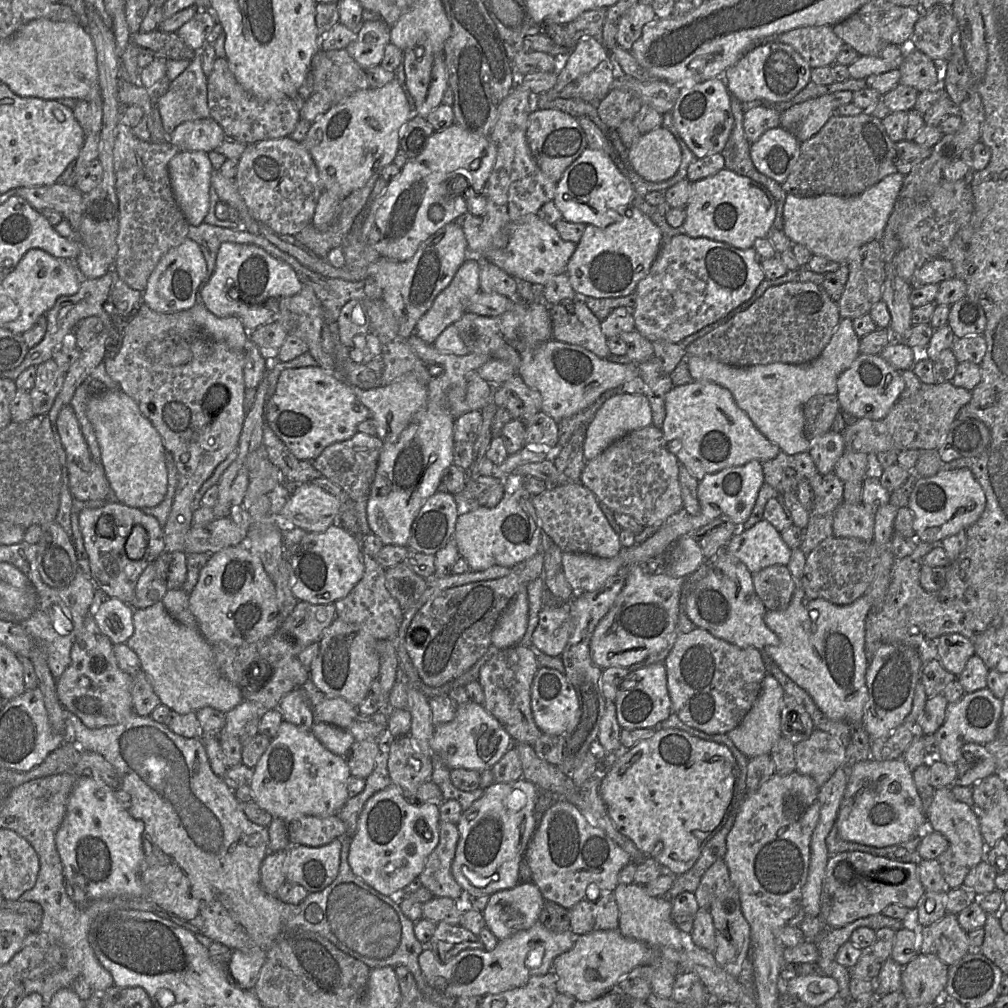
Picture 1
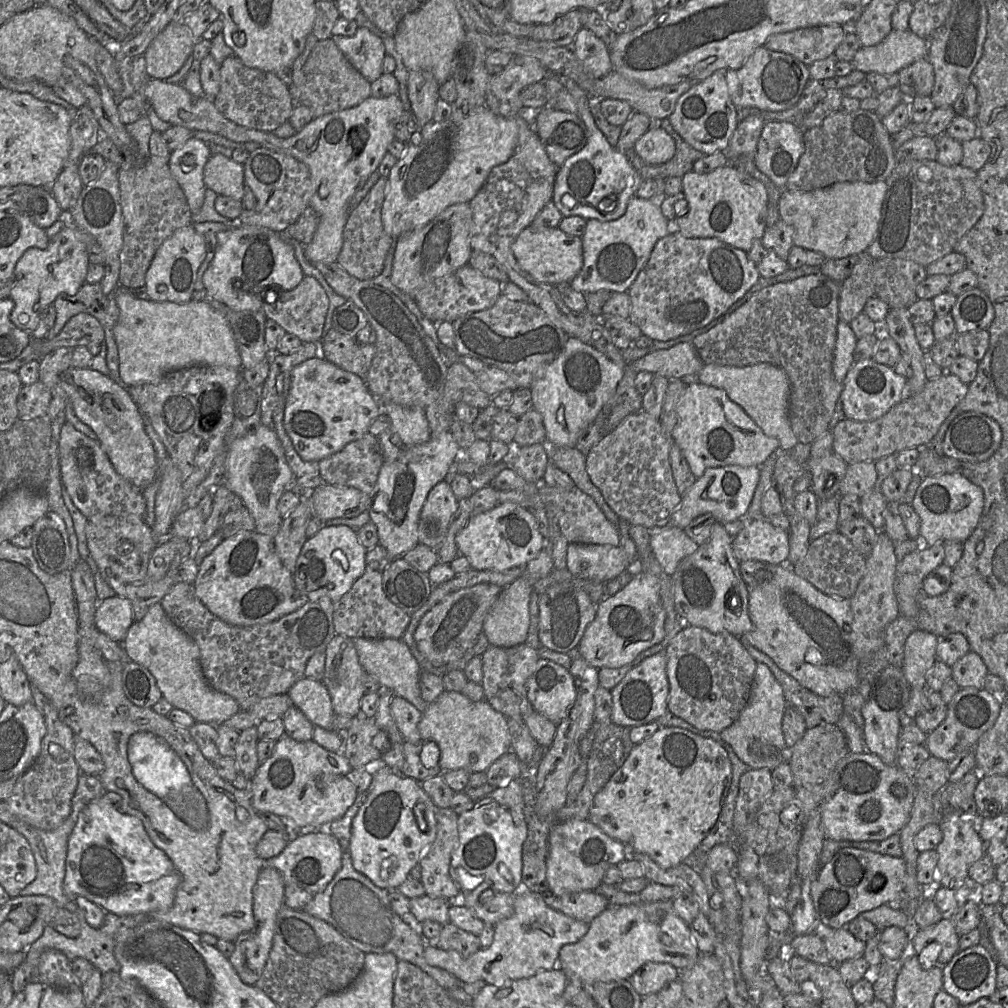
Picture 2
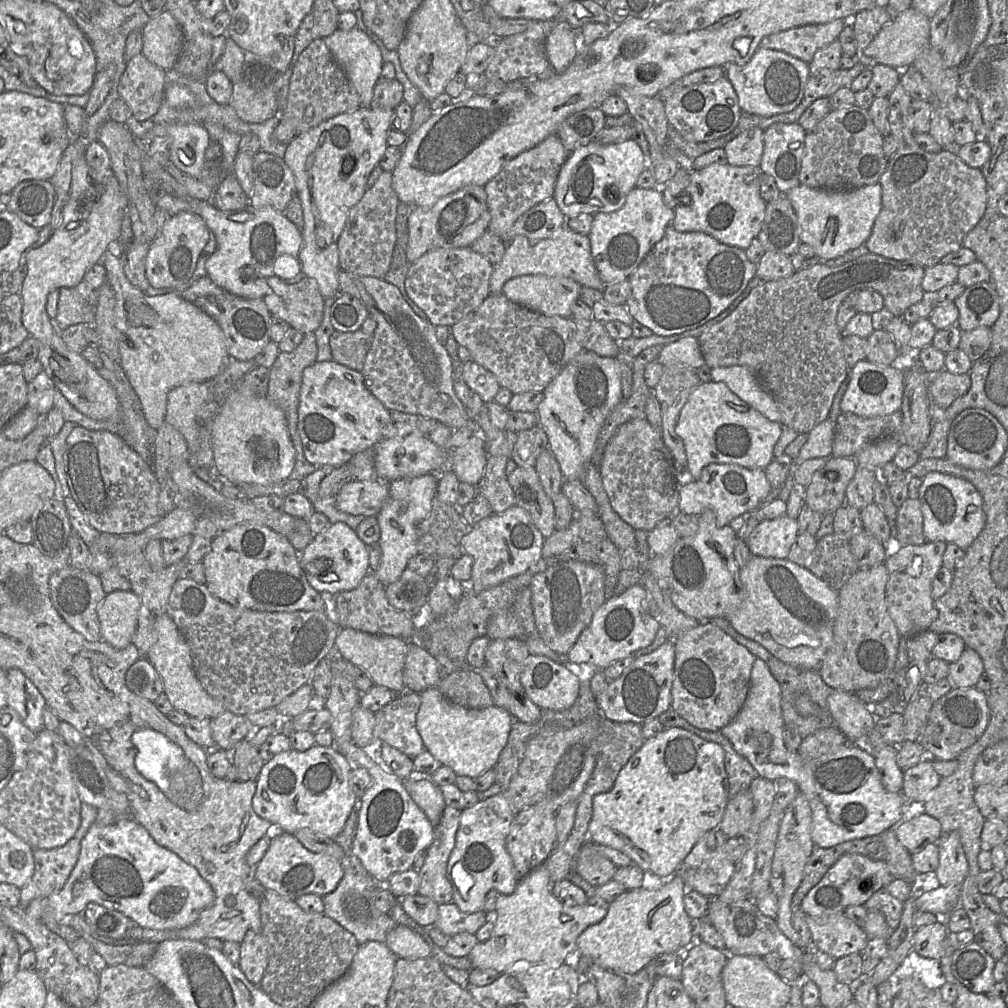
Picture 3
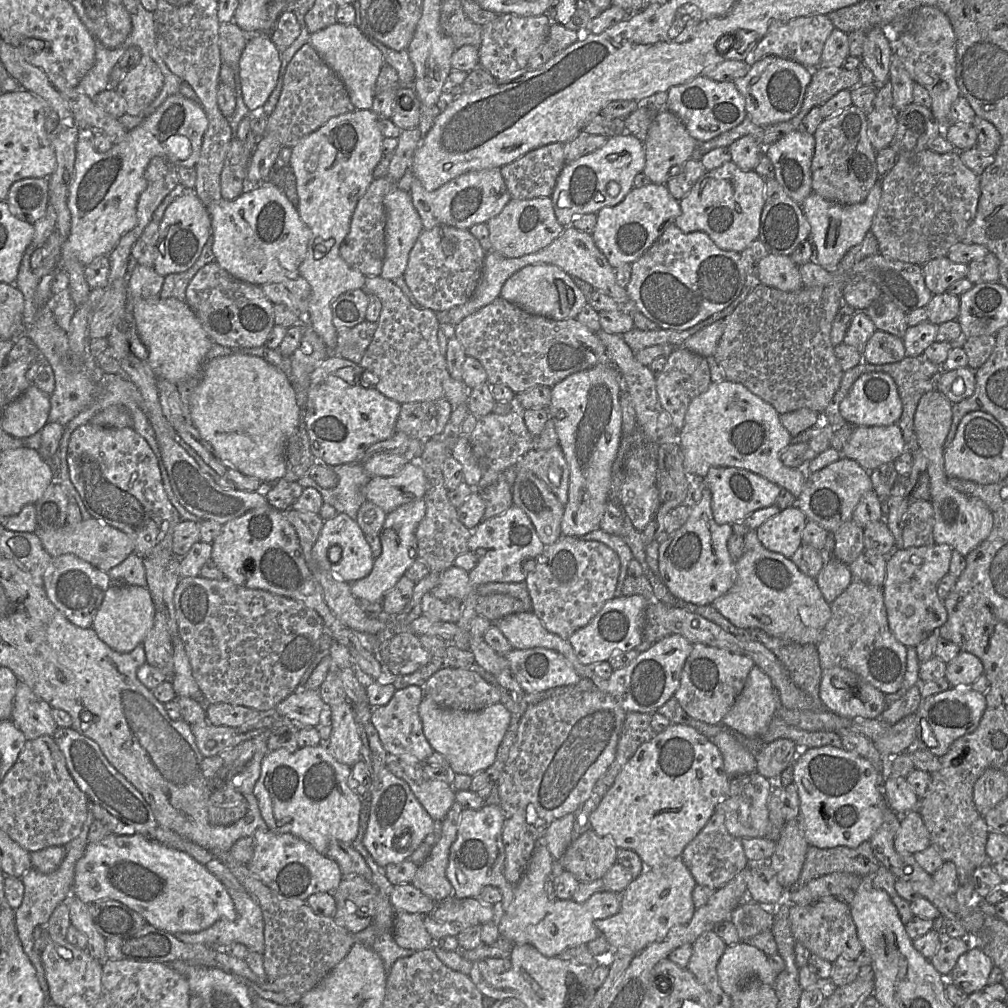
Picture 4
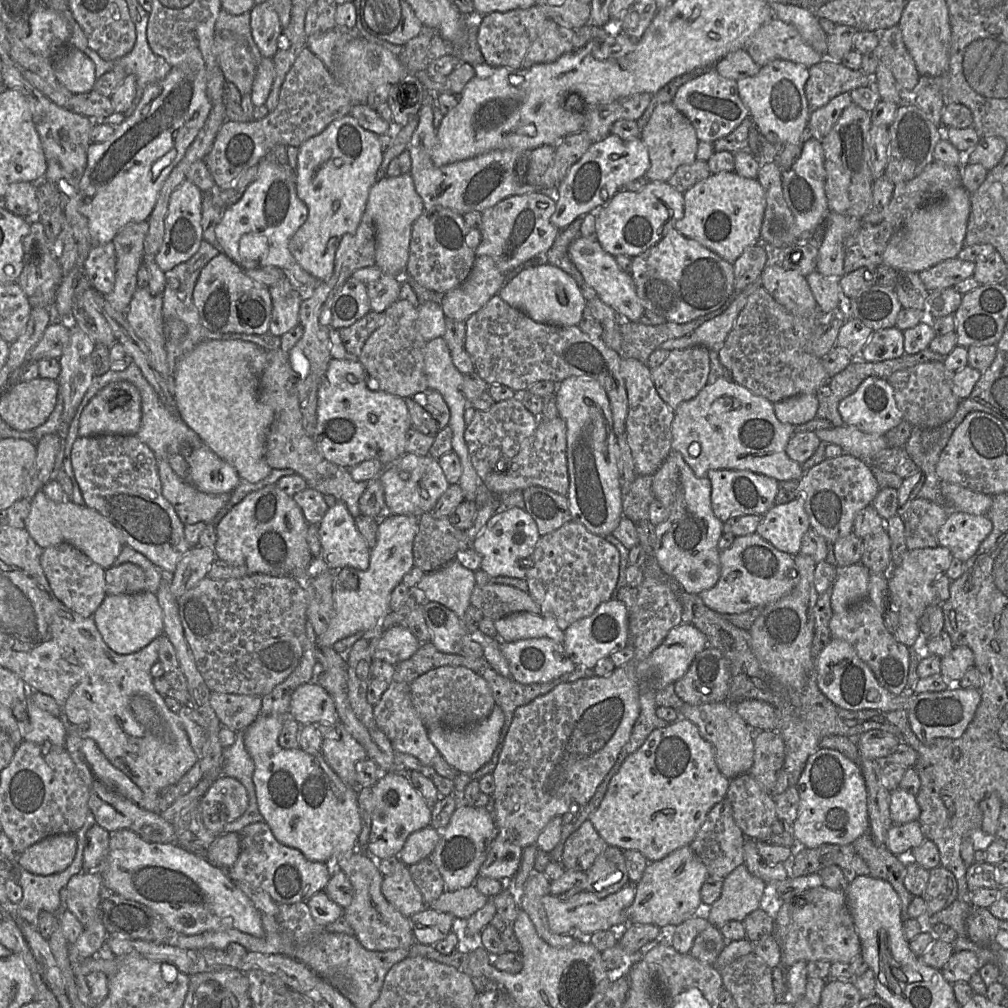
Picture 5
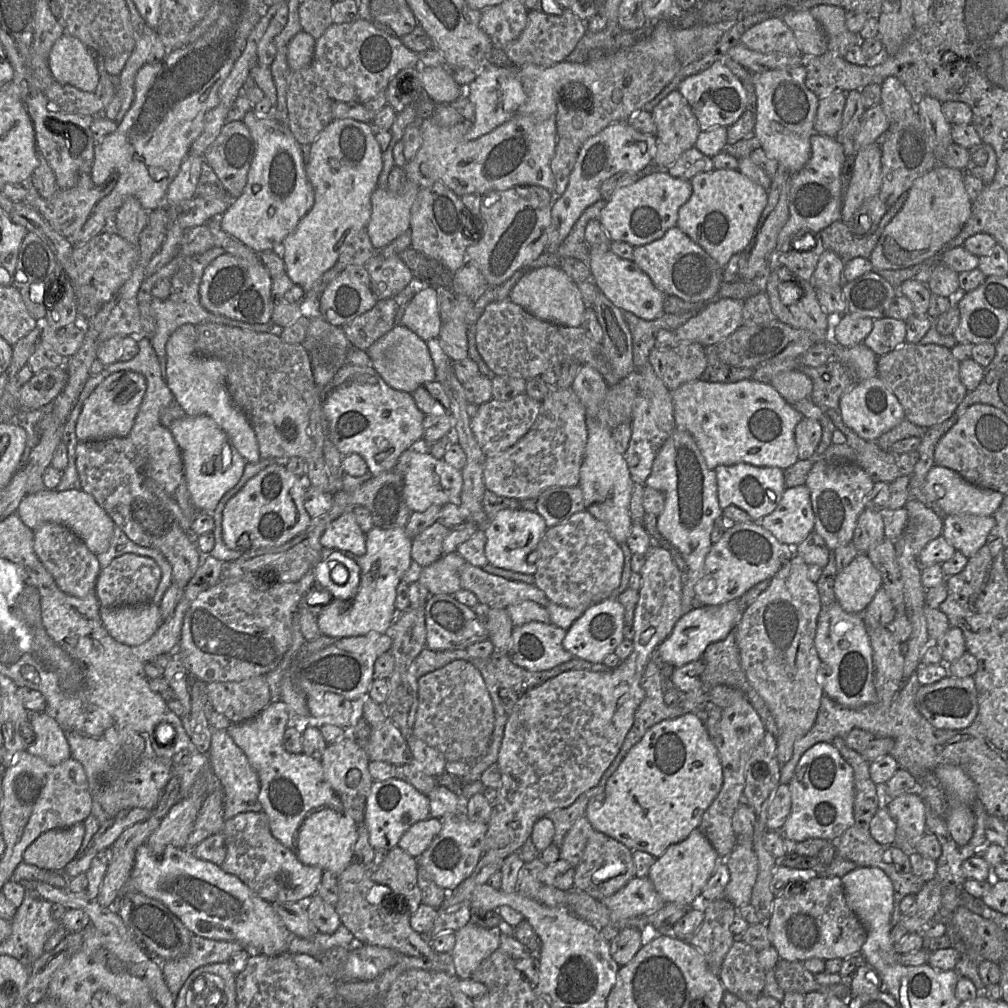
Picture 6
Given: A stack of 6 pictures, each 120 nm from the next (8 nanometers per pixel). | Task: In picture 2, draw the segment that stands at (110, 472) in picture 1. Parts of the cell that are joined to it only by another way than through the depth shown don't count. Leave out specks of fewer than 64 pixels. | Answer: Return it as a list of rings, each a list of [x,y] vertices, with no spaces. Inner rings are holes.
[[[74,367],[60,374],[57,388],[70,399],[77,417],[95,432],[117,473],[141,490],[149,486],[158,475],[156,453],[145,431],[142,412],[127,390],[98,371]]]

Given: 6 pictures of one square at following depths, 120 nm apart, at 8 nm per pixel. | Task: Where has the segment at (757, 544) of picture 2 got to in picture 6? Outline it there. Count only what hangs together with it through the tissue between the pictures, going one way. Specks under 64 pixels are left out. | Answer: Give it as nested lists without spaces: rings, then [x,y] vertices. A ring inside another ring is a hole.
[[[805,484],[786,488],[775,509],[759,523],[780,543],[796,547],[814,531],[809,489]]]

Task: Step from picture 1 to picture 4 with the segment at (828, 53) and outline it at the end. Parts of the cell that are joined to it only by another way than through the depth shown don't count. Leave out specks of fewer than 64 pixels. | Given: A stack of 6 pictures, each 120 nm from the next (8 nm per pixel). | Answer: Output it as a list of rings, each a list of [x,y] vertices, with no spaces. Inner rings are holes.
[[[821,14],[798,17],[782,25],[771,25],[768,32],[744,61],[751,66],[766,56],[777,56],[795,61],[807,68],[816,68],[820,66],[825,41],[834,28],[829,17]]]

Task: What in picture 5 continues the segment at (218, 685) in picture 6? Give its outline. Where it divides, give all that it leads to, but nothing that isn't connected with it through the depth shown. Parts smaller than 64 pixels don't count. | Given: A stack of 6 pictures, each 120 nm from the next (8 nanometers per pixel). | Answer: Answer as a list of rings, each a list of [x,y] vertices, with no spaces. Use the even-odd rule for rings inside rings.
[[[211,692],[210,704],[222,727],[244,732],[260,716],[262,697]]]

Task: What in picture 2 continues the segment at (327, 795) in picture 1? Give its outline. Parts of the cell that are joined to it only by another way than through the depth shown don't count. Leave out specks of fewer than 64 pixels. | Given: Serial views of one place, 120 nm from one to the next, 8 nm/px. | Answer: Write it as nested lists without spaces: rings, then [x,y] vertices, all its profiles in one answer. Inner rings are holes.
[[[284,734],[276,741],[272,755],[260,763],[250,781],[251,804],[257,812],[271,812],[281,818],[290,819],[300,829],[300,833],[327,828],[332,821],[341,818],[355,801],[357,792],[347,778],[351,769],[342,752],[328,751],[313,739],[298,742]]]

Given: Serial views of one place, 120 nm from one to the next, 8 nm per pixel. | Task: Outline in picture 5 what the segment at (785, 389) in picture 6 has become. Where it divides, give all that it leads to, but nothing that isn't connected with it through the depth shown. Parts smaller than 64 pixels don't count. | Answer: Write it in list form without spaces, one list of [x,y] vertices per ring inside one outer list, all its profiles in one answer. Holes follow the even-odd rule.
[[[816,393],[798,394],[772,404],[776,418],[794,426],[814,419],[819,407]]]

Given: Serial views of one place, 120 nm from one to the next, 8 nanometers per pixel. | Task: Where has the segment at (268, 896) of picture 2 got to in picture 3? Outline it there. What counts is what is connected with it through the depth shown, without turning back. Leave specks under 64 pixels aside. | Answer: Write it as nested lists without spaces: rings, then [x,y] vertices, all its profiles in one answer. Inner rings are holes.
[[[248,931],[240,943],[237,966],[254,985],[259,985],[268,964],[267,940],[262,932]]]

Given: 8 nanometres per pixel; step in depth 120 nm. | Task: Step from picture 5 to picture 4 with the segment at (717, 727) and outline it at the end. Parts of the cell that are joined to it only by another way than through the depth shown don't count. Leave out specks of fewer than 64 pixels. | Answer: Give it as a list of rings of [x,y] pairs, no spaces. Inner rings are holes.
[[[725,729],[709,740],[718,747],[723,758],[724,770],[730,778],[756,772],[756,757],[735,738],[732,731]]]

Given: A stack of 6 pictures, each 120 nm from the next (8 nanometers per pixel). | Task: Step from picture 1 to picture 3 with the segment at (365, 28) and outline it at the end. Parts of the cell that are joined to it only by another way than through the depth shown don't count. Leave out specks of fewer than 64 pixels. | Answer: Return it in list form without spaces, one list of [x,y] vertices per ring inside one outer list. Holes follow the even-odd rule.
[[[357,27],[350,30],[336,29],[323,40],[334,60],[343,69],[348,79],[355,87],[360,97],[361,107],[371,108],[370,104],[373,97],[373,90],[378,83],[384,63],[381,50],[377,44]]]

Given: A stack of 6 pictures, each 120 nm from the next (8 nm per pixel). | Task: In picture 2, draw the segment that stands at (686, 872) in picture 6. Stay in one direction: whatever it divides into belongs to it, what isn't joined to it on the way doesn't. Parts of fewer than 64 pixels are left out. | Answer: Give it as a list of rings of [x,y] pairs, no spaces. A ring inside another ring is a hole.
[[[672,901],[610,905],[589,924],[587,933],[578,942],[560,949],[557,963],[567,979],[568,975],[577,975],[583,984],[629,979],[648,962],[669,963],[681,971],[691,968],[701,955],[693,940],[690,925],[676,914]]]

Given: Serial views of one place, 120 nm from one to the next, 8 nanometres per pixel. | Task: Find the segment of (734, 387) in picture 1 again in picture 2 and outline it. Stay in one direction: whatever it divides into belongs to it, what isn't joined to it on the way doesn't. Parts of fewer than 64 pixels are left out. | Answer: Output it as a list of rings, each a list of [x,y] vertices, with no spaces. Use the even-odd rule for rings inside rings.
[[[839,321],[832,364],[834,378],[839,383],[843,383],[847,372],[854,364],[853,352],[857,340],[849,323]],[[758,363],[745,367],[704,364],[697,375],[700,383],[724,390],[766,436],[779,441],[780,450],[789,451],[798,443],[788,415],[790,384],[782,368],[770,363]]]

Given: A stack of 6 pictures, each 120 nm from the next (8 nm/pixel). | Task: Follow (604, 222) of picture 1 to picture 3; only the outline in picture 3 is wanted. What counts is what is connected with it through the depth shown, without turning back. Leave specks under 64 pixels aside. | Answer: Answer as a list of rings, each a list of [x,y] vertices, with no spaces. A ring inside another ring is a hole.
[[[562,20],[554,21],[545,41],[546,58],[554,73],[562,73],[576,56],[576,36]],[[633,139],[616,144],[601,144],[591,141],[585,146],[571,152],[561,166],[552,198],[566,218],[575,217],[580,213],[596,214],[610,213],[619,210],[625,204],[628,193],[636,186],[636,181],[642,171],[648,168],[648,161],[641,148]],[[608,185],[616,187],[614,200],[619,208],[603,211],[599,200],[604,199],[605,188]]]

